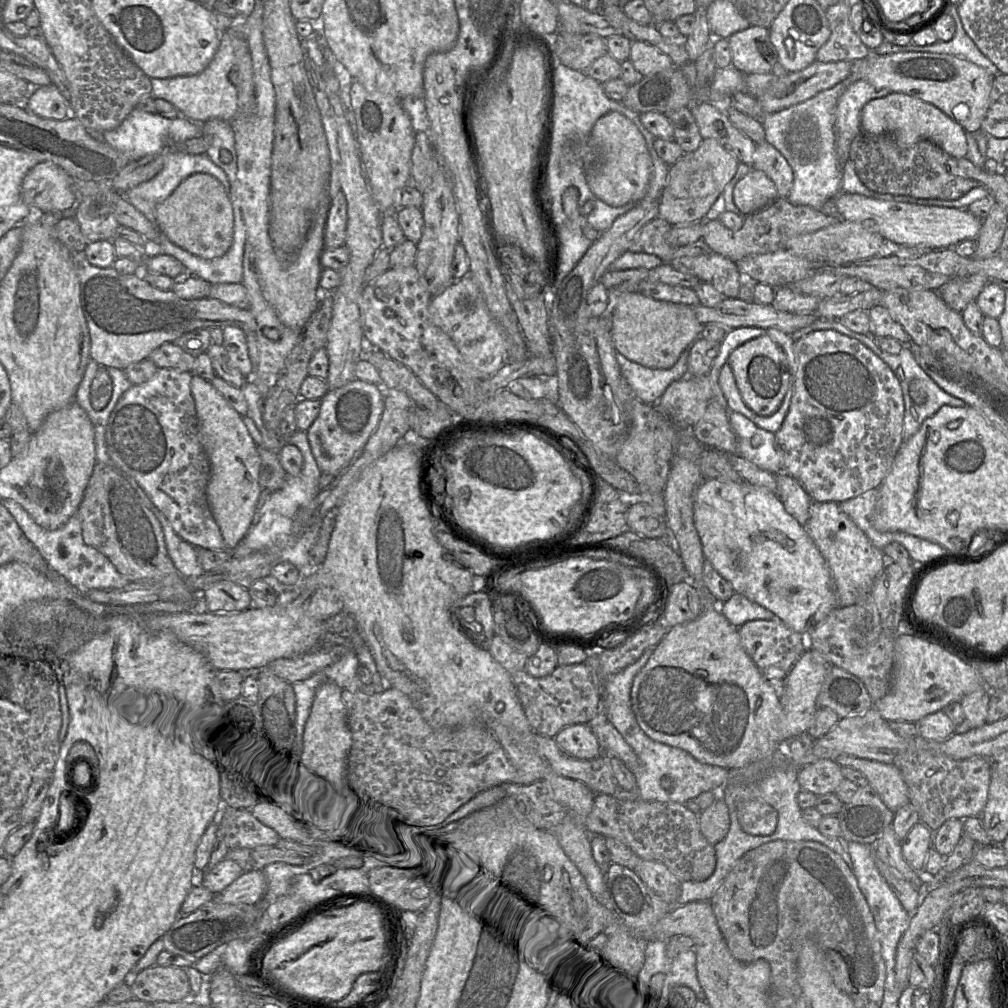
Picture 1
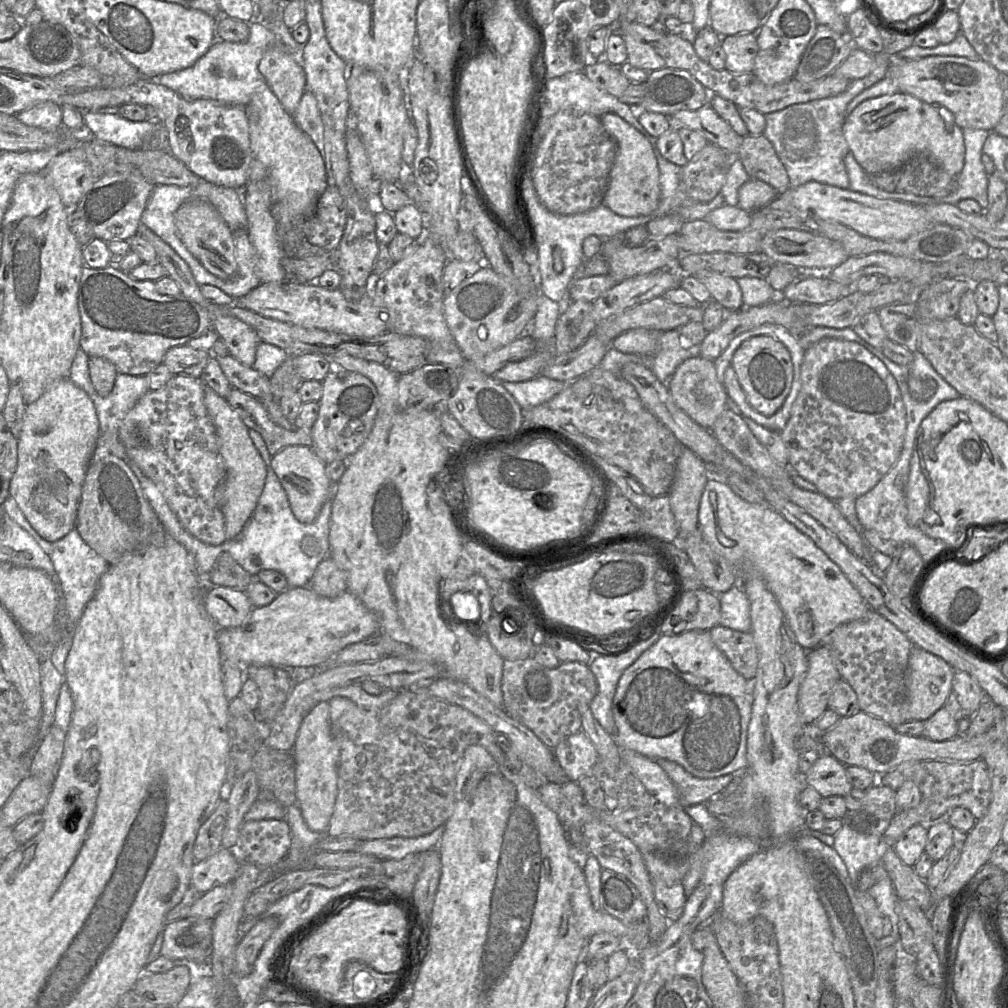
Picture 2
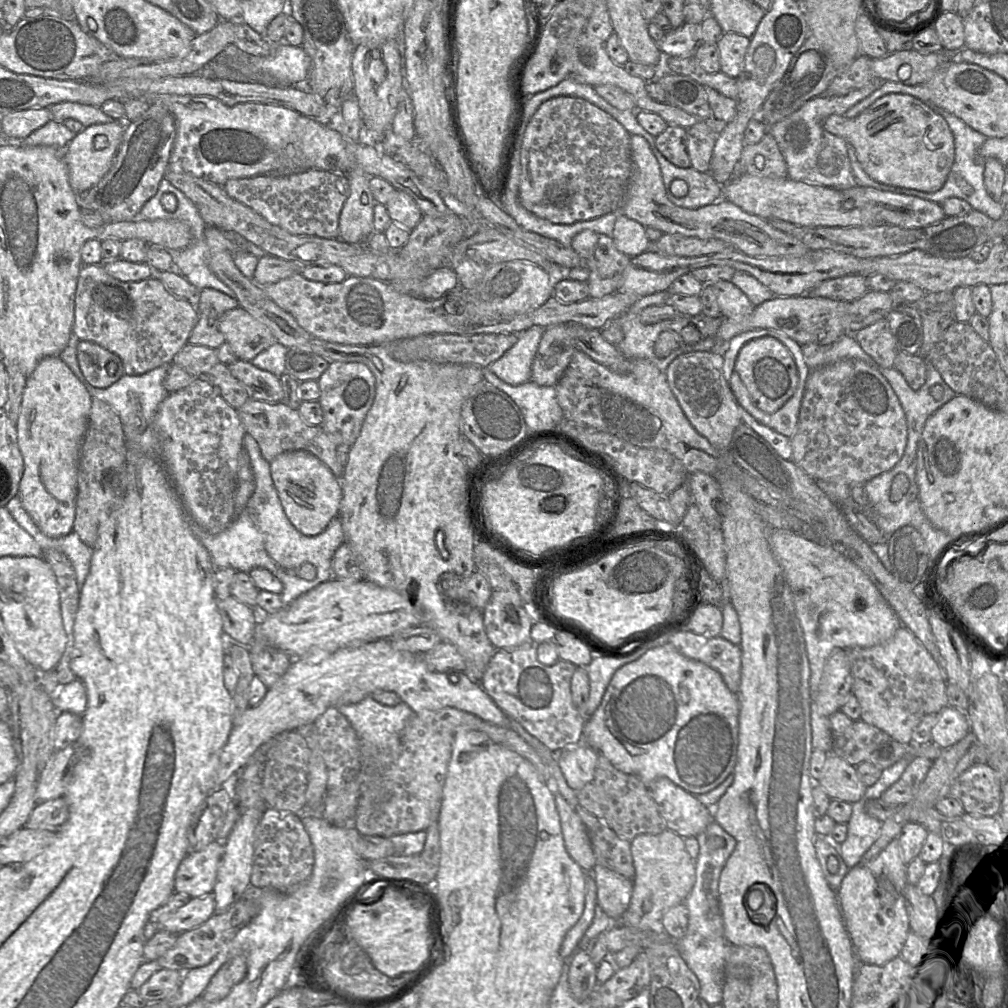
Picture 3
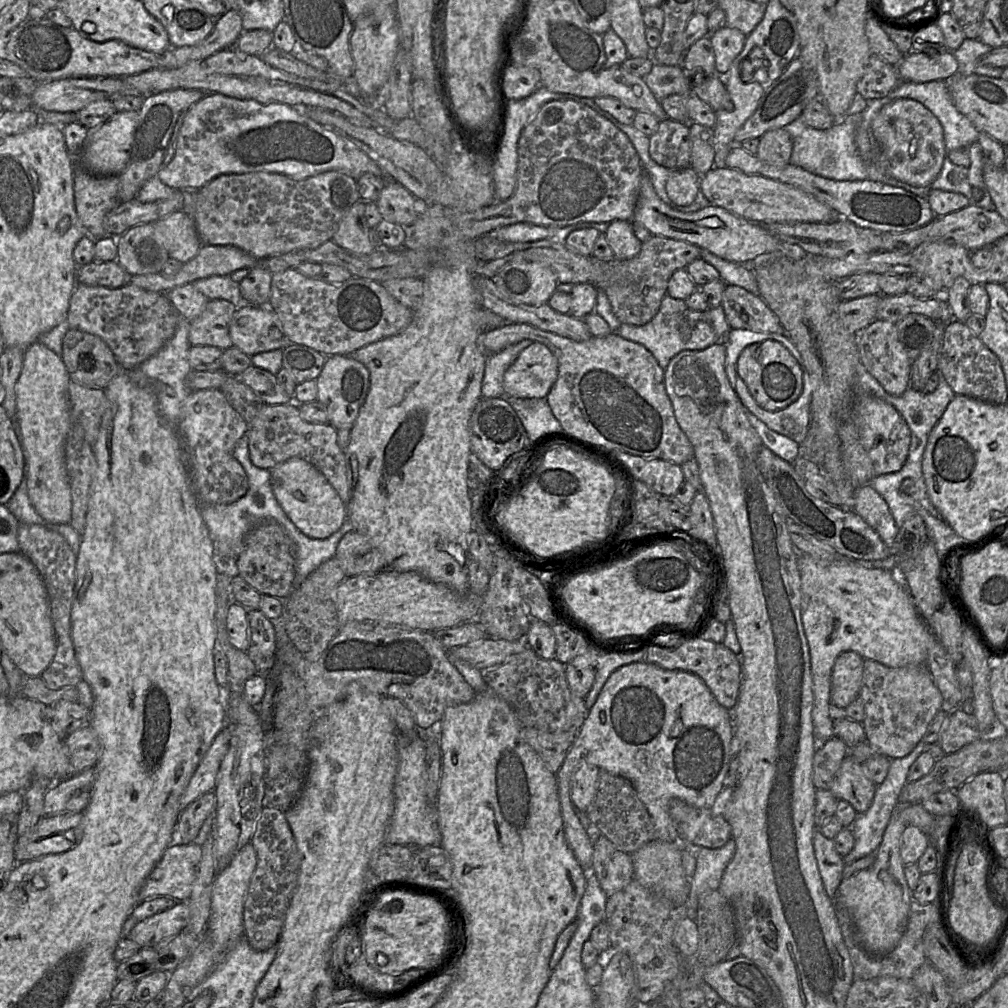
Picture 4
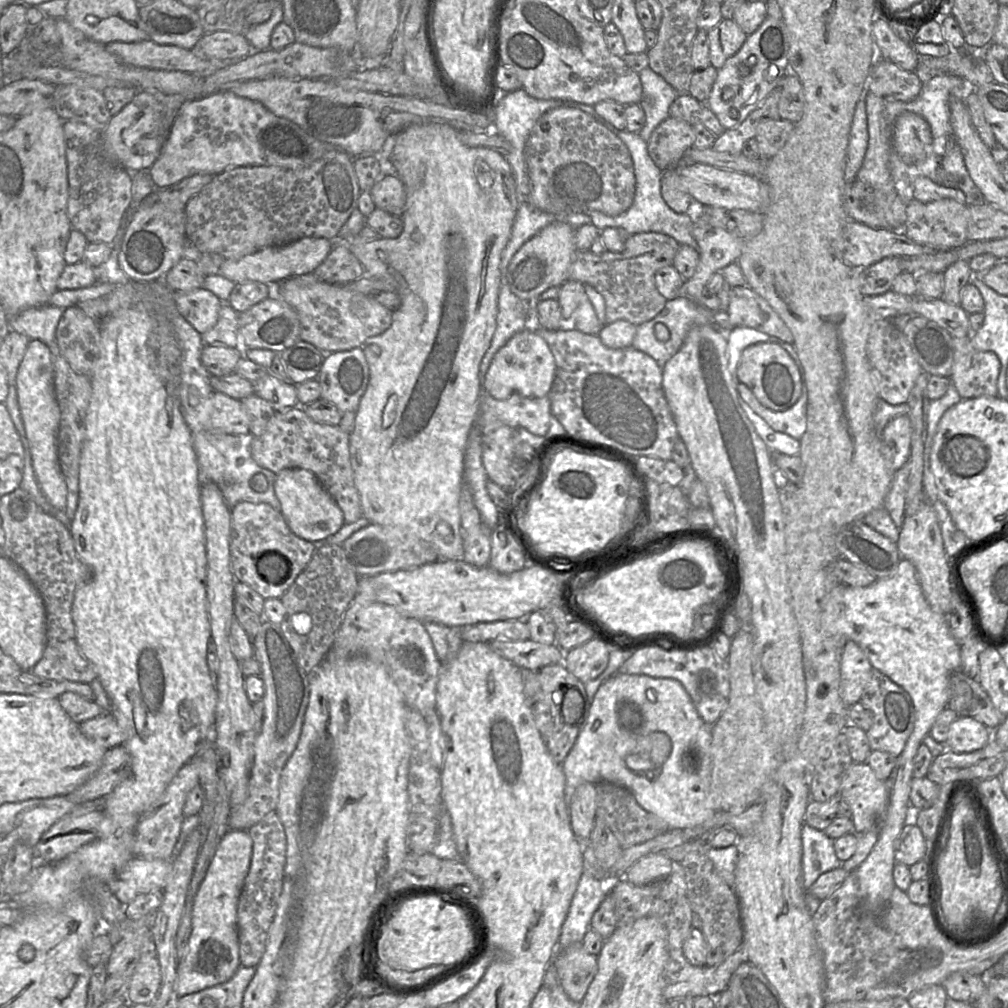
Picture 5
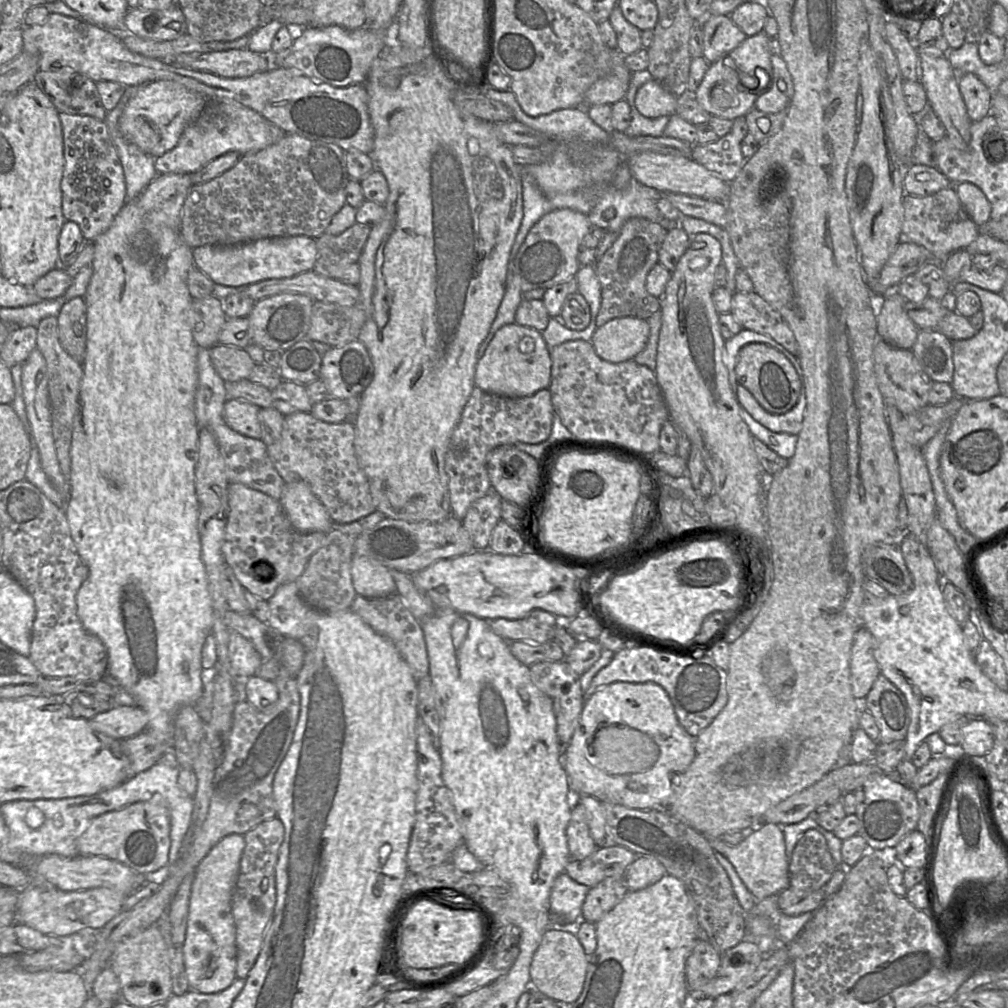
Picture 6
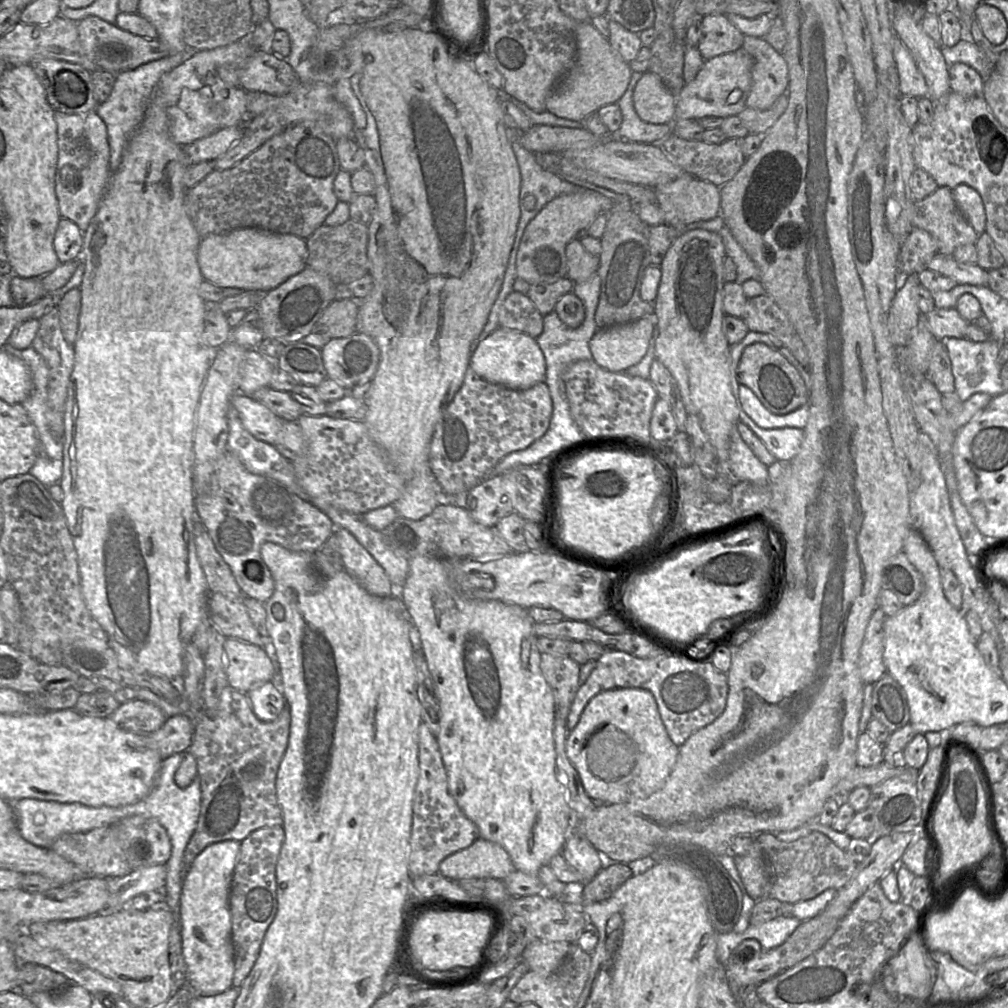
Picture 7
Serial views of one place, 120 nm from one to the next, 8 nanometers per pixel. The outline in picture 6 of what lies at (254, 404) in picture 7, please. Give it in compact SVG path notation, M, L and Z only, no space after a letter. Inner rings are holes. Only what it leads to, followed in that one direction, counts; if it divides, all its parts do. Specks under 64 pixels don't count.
M235 398L224 404L223 416L226 424L234 431L254 439L261 439L262 431L258 419L260 407Z

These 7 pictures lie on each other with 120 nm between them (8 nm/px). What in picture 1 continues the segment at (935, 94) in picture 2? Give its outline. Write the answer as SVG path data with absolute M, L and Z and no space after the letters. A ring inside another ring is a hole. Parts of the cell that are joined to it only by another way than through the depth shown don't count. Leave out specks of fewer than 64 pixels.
M874 51L862 60L850 61L851 73L862 72L862 79L877 88L887 88L930 103L944 112L966 132L981 131L994 80L982 67L958 56L938 53L901 52L879 55Z

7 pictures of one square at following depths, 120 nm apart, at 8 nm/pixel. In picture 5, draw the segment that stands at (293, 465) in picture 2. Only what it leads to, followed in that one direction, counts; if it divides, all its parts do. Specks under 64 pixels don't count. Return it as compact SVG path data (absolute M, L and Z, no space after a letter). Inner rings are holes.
M286 468L276 475L274 491L281 513L295 535L309 542L323 542L341 529L345 523L342 510L311 471Z

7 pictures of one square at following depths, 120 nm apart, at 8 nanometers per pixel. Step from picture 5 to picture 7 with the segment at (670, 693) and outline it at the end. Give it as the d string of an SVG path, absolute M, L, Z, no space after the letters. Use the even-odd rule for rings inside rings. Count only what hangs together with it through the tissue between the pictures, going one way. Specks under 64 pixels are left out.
M617 688L595 695L566 739L566 756L576 769L585 792L597 804L645 799L662 789L675 766L679 748L667 733L654 696L639 688Z

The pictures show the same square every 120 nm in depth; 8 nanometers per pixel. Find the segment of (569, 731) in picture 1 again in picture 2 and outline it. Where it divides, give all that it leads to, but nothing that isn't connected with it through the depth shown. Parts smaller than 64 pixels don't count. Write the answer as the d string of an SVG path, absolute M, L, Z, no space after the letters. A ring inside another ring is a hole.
M583 730L567 736L553 750L568 779L574 782L585 776L598 761L597 750Z

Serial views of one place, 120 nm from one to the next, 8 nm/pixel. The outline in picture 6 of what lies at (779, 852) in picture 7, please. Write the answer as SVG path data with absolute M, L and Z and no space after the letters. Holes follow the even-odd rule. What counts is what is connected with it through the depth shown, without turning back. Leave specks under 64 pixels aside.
M809 829L800 837L789 857L789 887L803 891L821 889L838 868L825 837Z

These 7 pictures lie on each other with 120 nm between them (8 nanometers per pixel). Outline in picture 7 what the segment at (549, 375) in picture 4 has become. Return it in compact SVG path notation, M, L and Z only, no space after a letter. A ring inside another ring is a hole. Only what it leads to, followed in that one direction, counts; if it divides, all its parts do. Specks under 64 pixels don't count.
M498 328L485 338L471 354L469 366L482 379L515 390L544 382L546 375L545 358L536 339L507 328Z

